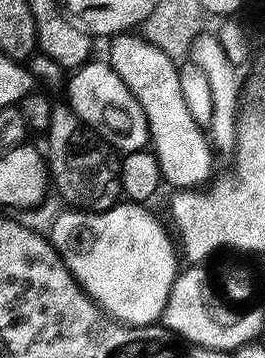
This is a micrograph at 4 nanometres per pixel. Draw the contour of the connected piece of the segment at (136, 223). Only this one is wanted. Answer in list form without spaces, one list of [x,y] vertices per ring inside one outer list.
[[[117,201],[105,211],[77,211],[64,209],[52,223],[50,238],[52,247],[62,257],[66,269],[80,283],[80,287],[100,308],[113,319],[130,327],[150,327],[161,322],[170,289],[178,274],[176,259],[178,247],[169,228],[160,224],[147,206],[131,201]]]

